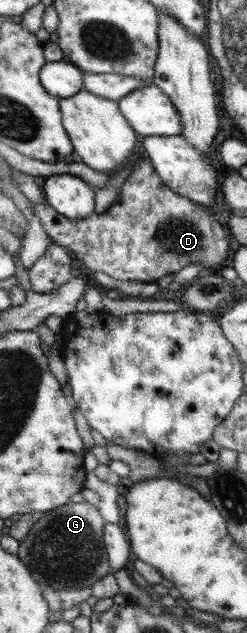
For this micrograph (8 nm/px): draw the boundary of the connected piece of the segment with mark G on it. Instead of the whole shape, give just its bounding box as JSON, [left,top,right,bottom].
[17,501,113,591]

